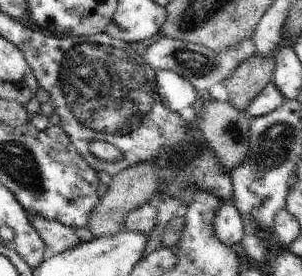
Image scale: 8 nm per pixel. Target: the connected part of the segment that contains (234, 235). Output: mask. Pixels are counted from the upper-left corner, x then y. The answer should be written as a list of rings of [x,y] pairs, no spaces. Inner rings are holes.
[[[225,202],[221,209],[217,209],[213,219],[213,233],[221,243],[228,247],[239,248],[245,236],[245,229],[241,213],[230,202]]]

